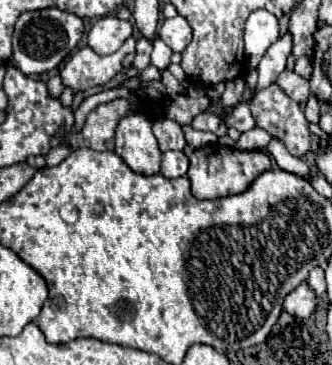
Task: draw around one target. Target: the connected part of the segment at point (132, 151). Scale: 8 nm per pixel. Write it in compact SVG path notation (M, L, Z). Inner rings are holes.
M141 114L125 116L119 122L119 128L115 132L115 154L119 154L125 164L137 174L159 174L161 150L151 130L151 122Z

